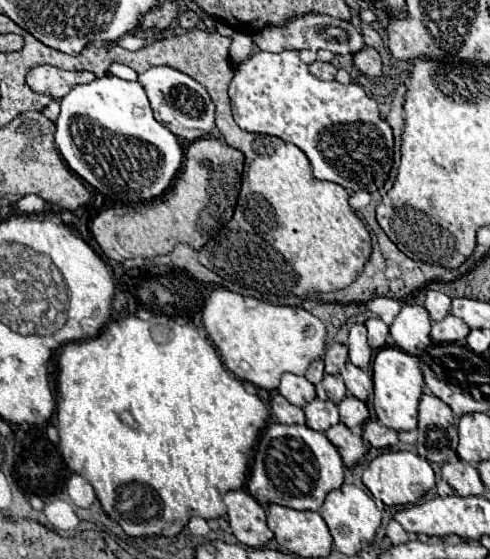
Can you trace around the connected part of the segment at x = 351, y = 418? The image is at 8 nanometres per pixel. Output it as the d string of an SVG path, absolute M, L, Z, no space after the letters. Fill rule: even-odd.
M348 394L340 404L338 404L338 410L340 410L340 422L346 424L348 428L354 428L358 424L364 424L368 420L368 406L354 398L352 394Z

